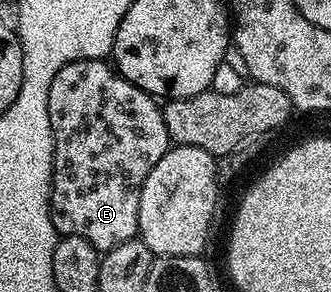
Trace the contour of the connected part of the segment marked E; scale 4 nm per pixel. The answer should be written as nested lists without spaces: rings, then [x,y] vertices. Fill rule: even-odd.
[[[81,58],[79,62],[68,62],[62,65],[60,72],[52,76],[52,88],[48,88],[48,120],[50,134],[54,138],[54,171],[50,181],[50,215],[54,229],[62,236],[80,236],[92,244],[100,252],[116,248],[116,244],[124,244],[128,240],[139,237],[138,221],[140,220],[140,196],[152,168],[160,164],[160,160],[168,153],[172,145],[168,136],[168,128],[164,124],[162,106],[151,95],[134,86],[127,78],[123,78],[109,61],[100,58]]]

